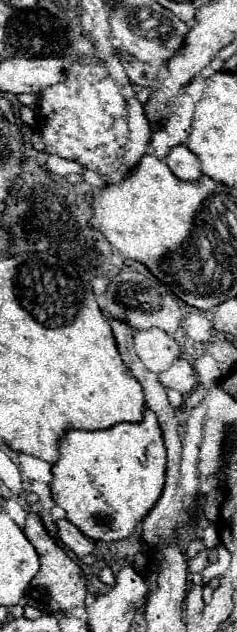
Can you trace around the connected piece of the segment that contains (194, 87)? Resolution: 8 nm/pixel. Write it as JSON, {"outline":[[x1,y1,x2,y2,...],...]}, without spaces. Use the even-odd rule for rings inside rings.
{"outline":[[195,77,189,85,187,85,187,95,191,95,193,97,193,101,199,101,201,99,201,95,203,95,203,89,205,89,205,77]]}

